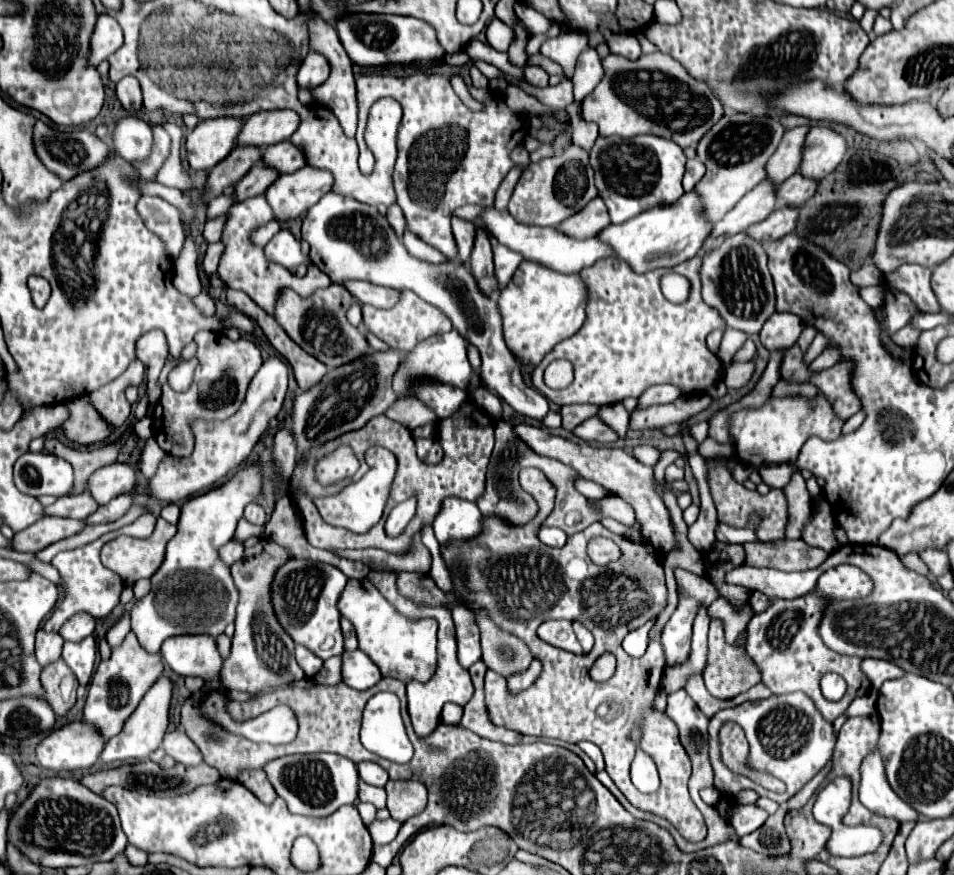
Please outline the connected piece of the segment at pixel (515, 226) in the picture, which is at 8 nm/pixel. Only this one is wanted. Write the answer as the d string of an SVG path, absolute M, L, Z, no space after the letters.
M486 208L486 212L482 214L480 222L500 244L504 244L510 250L522 254L524 260L534 260L534 262L538 262L542 266L548 266L548 268L552 268L556 272L562 272L562 274L576 274L582 268L592 266L600 258L614 256L610 246L602 244L598 238L576 240L576 238L560 234L556 228L534 228L534 226L518 224L506 210L498 212L496 208Z

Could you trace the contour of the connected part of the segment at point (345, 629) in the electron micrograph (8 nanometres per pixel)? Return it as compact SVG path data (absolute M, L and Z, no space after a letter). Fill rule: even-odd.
M342 618L340 624L342 624L342 634L344 634L344 650L356 650L358 640L356 640L356 632L354 632L352 624L346 618Z

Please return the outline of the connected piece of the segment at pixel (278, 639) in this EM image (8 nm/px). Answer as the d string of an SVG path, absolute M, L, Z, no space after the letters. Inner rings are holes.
M262 538L254 548L246 550L242 560L232 564L232 576L240 592L240 602L236 610L236 632L232 636L232 650L222 668L222 684L226 690L260 694L264 690L288 686L294 680L304 678L304 672L294 658L294 642L278 624L270 604L270 584L274 572L286 560L290 560L290 554L282 546Z

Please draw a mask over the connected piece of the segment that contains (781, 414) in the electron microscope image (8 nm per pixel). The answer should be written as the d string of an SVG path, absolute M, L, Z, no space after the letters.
M820 394L816 402L808 402L806 398L772 398L762 408L736 412L730 420L730 432L734 438L738 460L746 466L760 466L792 462L810 436L836 440L840 436L842 424L844 420L836 418L830 402Z

